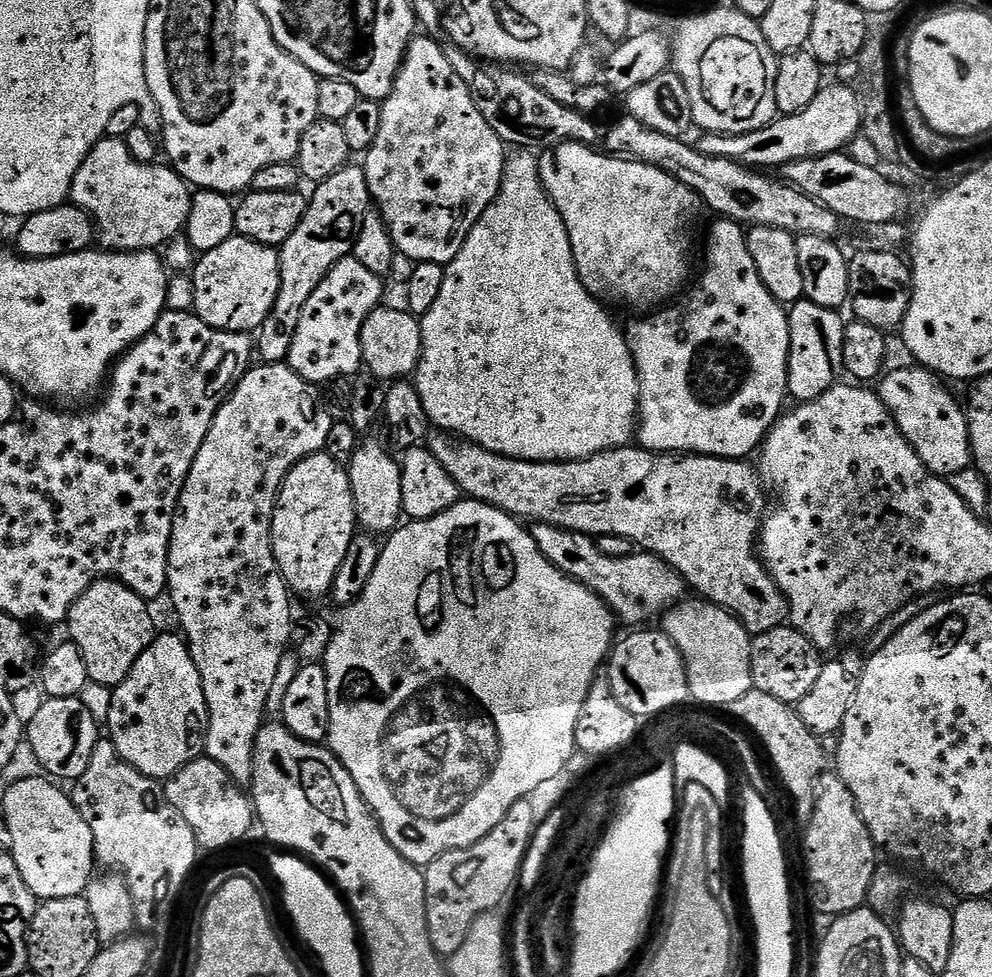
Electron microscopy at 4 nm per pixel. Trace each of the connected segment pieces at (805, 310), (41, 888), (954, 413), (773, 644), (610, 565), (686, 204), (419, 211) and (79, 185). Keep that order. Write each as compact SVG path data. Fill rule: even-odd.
M807 298L787 309L790 330L790 350L788 351L788 396L796 402L822 398L826 390L841 383L845 375L843 320L837 309L818 306Z
M28 776L25 780L16 780L4 792L2 807L6 810L6 822L10 822L12 837L11 853L18 866L18 874L22 874L22 882L32 891L37 901L57 900L58 898L74 898L84 896L88 883L94 878L92 867L97 867L94 834L90 834L90 826L86 818L76 809L71 795L63 792L59 783L40 776Z
M923 366L911 367L896 368L892 373L889 371L879 381L880 401L888 407L906 442L910 442L924 465L936 476L953 478L952 476L958 475L959 472L971 469L974 464L968 413L962 407L961 401L959 404L944 389L945 381L941 377Z
M791 626L771 628L752 636L752 687L755 691L771 694L778 702L796 706L818 682L826 660L821 649L806 634Z
M533 523L530 531L538 550L560 572L565 572L571 580L584 584L595 592L613 613L628 626L644 626L647 620L663 617L670 608L685 599L684 577L664 563L659 556L643 550L635 556L610 558L602 554L599 543L585 532L571 532L565 528L555 528L552 524Z
M569 142L557 144L539 157L540 177L570 234L580 281L591 296L609 305L621 304L624 308L633 308L636 314L659 309L667 305L673 299L671 296L688 280L696 227L700 224L700 195L670 174L640 160L621 160L618 156L596 151L600 150Z
M417 35L409 44L408 53L404 56L404 65L400 67L400 72L396 75L392 92L381 103L380 109L382 110L382 122L378 125L378 138L374 138L374 146L368 148L362 160L368 192L372 195L372 204L375 211L379 212L380 217L386 222L386 226L390 230L392 245L395 246L397 252L406 254L406 258L416 261L417 264L438 263L447 266L462 250L462 246L466 242L470 230L474 230L478 218L482 218L482 214L500 193L506 159L505 142L502 138L498 138L494 126L490 126L490 122L486 122L482 110L478 110L469 81L460 77L459 70L448 61L447 54L428 36Z
M105 138L92 147L90 154L86 154L86 162L78 166L70 200L92 217L99 232L99 243L105 249L151 252L163 249L188 227L192 196L183 196L180 188L182 181L175 168L164 162L138 162L123 139Z

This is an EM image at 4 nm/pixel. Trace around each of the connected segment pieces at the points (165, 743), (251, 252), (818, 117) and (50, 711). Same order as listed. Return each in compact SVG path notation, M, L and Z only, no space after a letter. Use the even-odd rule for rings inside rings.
M173 632L165 636L157 635L152 645L138 658L138 662L134 662L134 670L130 670L124 681L112 689L110 718L106 725L107 735L123 760L151 780L161 782L182 770L182 766L205 755L204 743L208 733L208 707L206 694L202 694L202 678L198 674L198 666L194 666L188 641L183 635Z
M234 235L222 246L203 253L190 272L194 282L192 307L206 326L223 332L255 333L274 310L280 285L280 254L271 244L259 244Z
M836 84L833 88L821 87L819 94L806 106L806 110L795 112L789 116L777 115L765 128L759 128L753 132L743 132L733 136L725 136L723 133L703 133L701 139L697 139L696 145L700 152L710 154L711 157L730 158L747 168L757 170L780 170L784 165L795 160L806 158L818 158L826 154L844 152L848 145L861 135L862 132L862 100L855 87L847 88L844 84Z
M75 696L70 698L48 698L26 724L26 744L32 747L36 760L45 768L53 781L74 782L86 774L86 766L90 766L90 758L94 758L96 743L102 739L101 725L90 715L90 710L82 706Z

